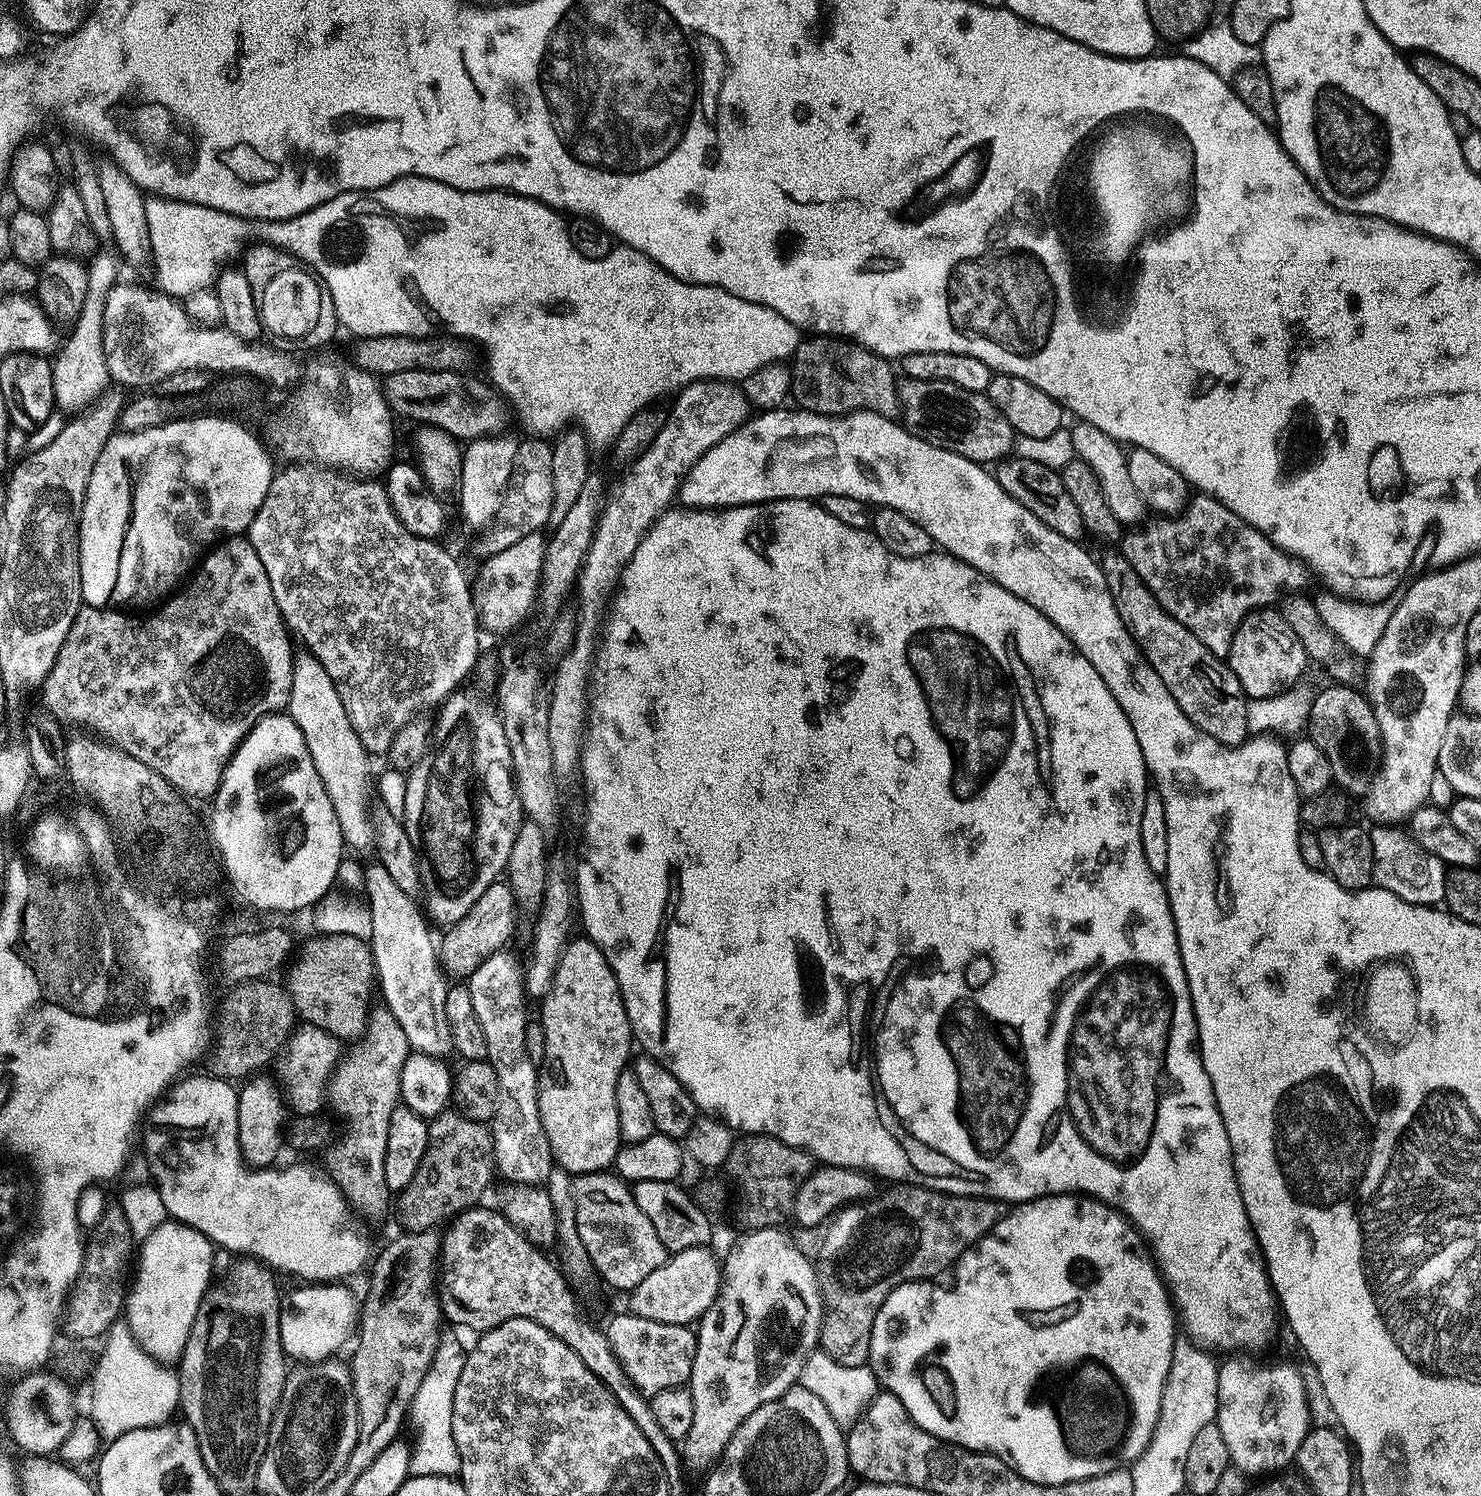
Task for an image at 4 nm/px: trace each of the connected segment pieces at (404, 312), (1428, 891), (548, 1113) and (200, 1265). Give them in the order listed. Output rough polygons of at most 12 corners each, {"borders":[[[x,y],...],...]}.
{"borders":[[[425,176],[267,225],[358,338],[477,340],[611,445],[801,342],[516,192]],[[1396,828],[1369,831],[1372,884],[1443,903],[1448,872]],[[569,939],[538,1022],[552,1159],[611,1169],[634,1037],[614,970]],[[166,1222],[140,1245],[122,1312],[166,1366],[184,1353],[214,1245]]]}

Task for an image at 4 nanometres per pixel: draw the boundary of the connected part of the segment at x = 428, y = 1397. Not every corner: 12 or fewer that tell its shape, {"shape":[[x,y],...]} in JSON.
{"shape":[[441,1339],[410,1422],[410,1473],[460,1475],[454,1390],[466,1348]]}

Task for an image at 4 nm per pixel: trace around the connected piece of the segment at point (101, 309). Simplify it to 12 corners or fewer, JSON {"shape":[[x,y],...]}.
{"shape":[[117,253],[87,261],[86,302],[52,360],[57,405],[72,414],[109,385],[102,342]]}

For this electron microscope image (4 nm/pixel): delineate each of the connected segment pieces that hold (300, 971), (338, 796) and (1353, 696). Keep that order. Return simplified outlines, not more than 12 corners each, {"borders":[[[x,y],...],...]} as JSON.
{"borders":[[[320,934],[288,978],[291,1007],[341,1042],[364,1035],[368,940]],[[315,656],[292,665],[306,738],[349,849],[376,840],[370,753]],[[1333,683],[1308,708],[1307,735],[1335,783],[1360,798],[1382,755],[1380,727],[1346,720],[1367,695]]]}

